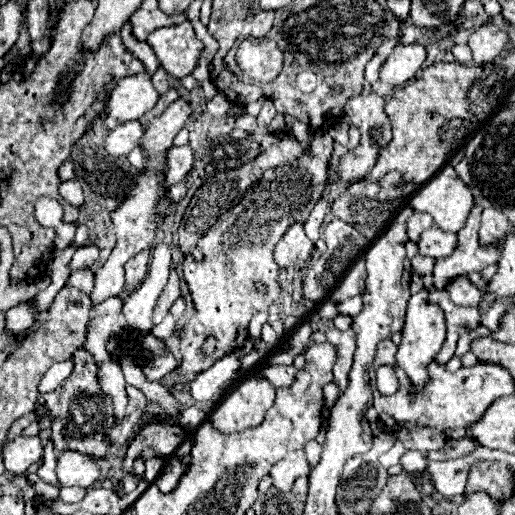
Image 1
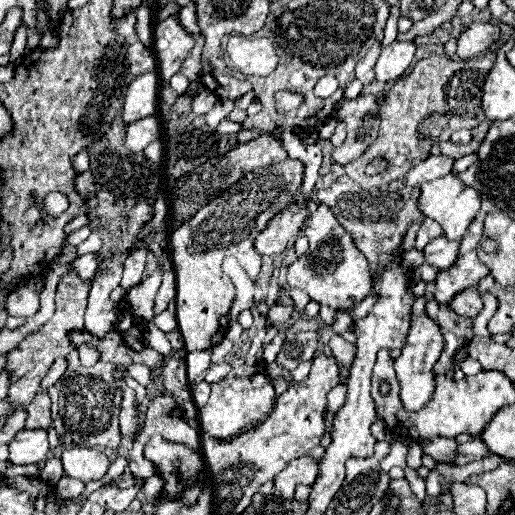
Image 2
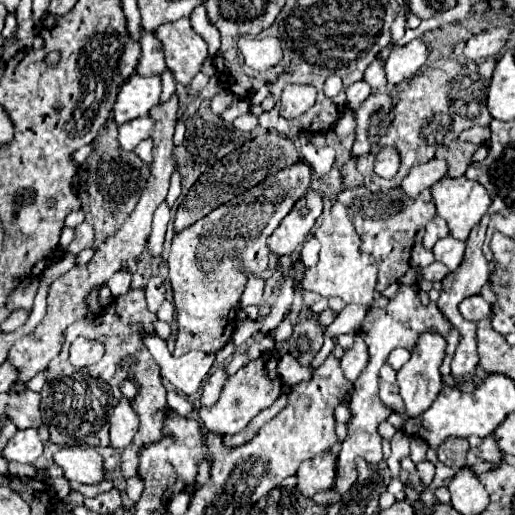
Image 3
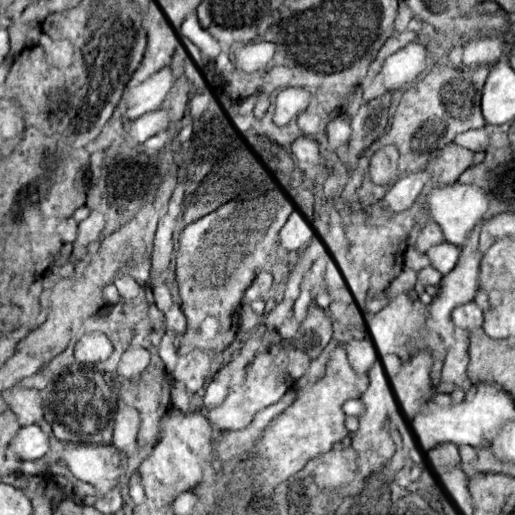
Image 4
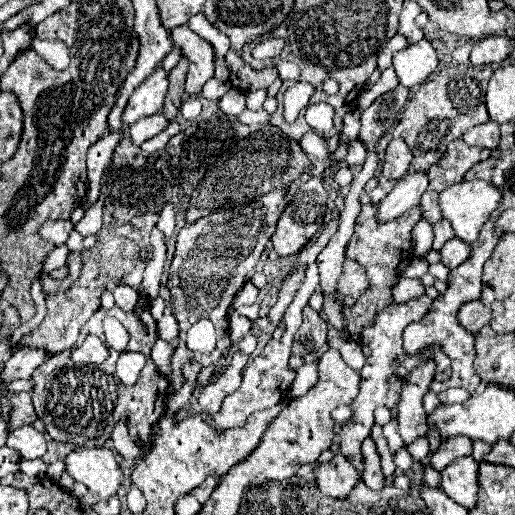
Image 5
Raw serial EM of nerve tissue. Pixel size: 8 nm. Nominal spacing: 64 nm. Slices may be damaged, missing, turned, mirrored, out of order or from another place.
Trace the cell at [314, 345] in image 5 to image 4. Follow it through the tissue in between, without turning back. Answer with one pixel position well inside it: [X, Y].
[315, 332]

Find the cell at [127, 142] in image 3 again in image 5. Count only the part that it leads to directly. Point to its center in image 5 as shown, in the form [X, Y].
[148, 127]

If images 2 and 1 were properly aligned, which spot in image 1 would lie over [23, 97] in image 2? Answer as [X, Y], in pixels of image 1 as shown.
[16, 101]

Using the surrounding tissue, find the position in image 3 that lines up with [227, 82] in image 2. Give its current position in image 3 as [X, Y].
[238, 81]

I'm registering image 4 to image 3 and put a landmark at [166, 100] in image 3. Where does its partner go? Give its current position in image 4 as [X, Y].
[174, 95]

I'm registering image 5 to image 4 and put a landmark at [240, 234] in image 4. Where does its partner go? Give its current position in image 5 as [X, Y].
[232, 239]

